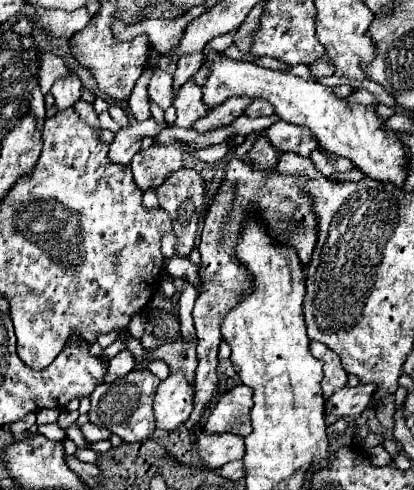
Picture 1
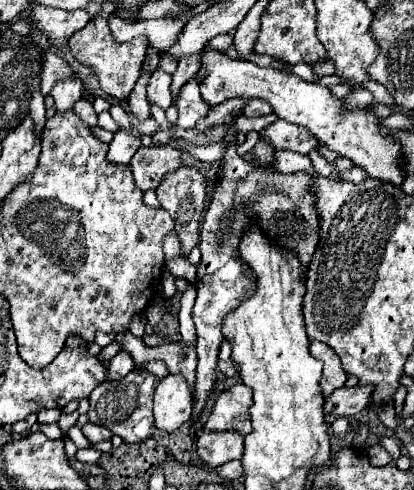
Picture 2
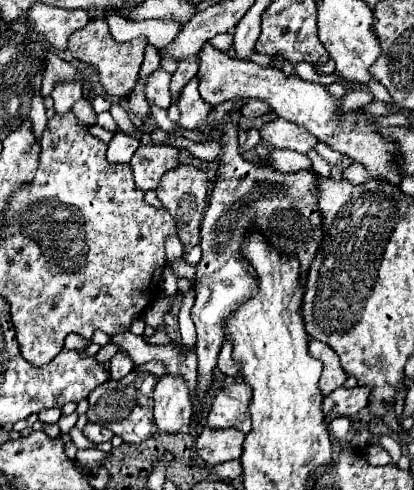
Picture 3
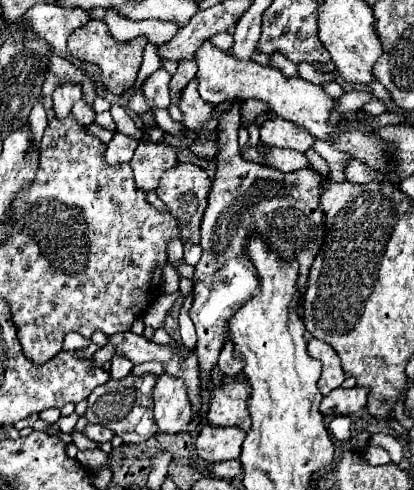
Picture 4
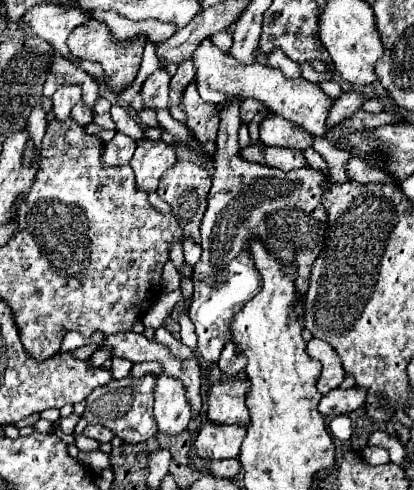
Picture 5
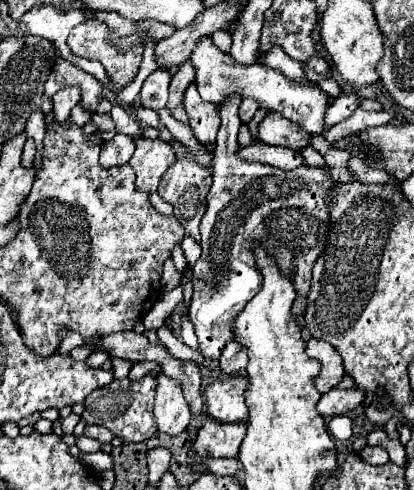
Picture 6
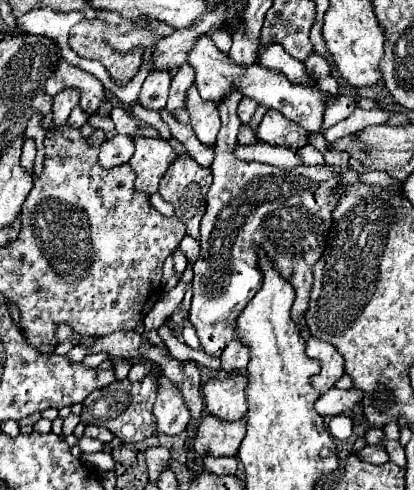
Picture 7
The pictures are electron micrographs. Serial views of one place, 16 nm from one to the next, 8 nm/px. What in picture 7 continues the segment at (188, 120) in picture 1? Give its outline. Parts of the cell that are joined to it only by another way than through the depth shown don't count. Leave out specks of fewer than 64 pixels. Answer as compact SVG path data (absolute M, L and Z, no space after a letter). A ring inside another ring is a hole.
M188 88L188 92L186 92L186 112L190 114L190 126L196 134L196 138L202 144L214 144L216 134L220 130L218 106L214 102L200 100L198 90Z

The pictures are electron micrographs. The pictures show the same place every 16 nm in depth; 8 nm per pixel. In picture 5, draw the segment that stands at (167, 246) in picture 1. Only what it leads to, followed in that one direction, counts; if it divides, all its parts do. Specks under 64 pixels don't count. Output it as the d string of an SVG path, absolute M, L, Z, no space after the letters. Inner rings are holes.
M176 241L170 248L169 259L174 263L175 267L180 270L185 265L182 242Z

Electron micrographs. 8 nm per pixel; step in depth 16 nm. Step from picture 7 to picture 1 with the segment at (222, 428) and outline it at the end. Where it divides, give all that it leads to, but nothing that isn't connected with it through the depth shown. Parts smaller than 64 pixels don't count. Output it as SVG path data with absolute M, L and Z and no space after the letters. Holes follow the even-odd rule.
M202 432L198 452L210 468L218 470L232 460L244 458L244 440L236 436L208 436L208 432Z

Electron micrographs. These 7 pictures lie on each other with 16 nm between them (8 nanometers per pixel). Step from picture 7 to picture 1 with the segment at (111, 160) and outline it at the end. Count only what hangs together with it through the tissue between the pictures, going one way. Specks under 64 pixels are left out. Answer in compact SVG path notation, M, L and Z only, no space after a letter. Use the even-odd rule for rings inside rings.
M130 118L130 126L122 128L114 142L110 144L110 154L112 160L120 162L120 164L129 164L136 152L140 150L140 140L142 138L156 138L156 134L162 130L164 126L156 124L154 118L148 118L146 122L138 122L136 118Z

